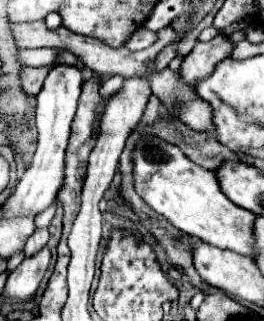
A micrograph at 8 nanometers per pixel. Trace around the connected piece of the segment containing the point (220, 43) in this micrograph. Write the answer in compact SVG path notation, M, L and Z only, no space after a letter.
M224 34L212 38L210 42L198 42L194 46L194 50L182 62L182 68L180 68L182 78L190 86L194 86L200 78L208 76L220 60L224 60L224 58L228 58L232 54L234 44L236 42L230 40Z

